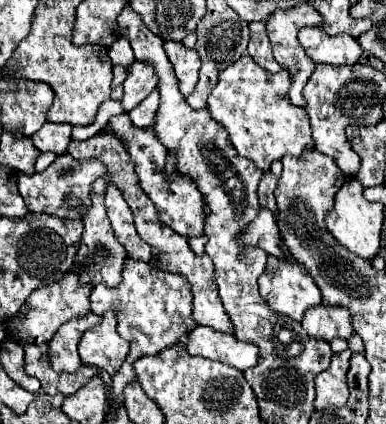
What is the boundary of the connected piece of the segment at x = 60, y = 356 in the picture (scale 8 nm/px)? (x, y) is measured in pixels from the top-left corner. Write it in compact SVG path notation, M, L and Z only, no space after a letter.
M88 313L86 317L70 319L68 323L64 323L56 331L56 335L52 337L52 341L48 343L48 347L50 347L50 361L52 361L54 371L76 373L82 367L82 359L78 355L80 337L88 329L92 329L94 325L98 325L100 321L102 321L102 315Z

